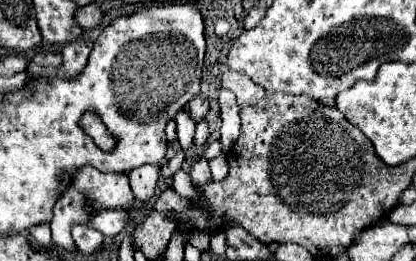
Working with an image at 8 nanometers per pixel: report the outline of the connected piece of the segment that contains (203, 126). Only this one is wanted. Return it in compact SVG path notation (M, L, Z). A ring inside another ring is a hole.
M201 119L197 123L197 129L195 129L195 145L197 145L197 149L201 149L207 143L207 137L209 137L209 125L207 125L207 119Z

